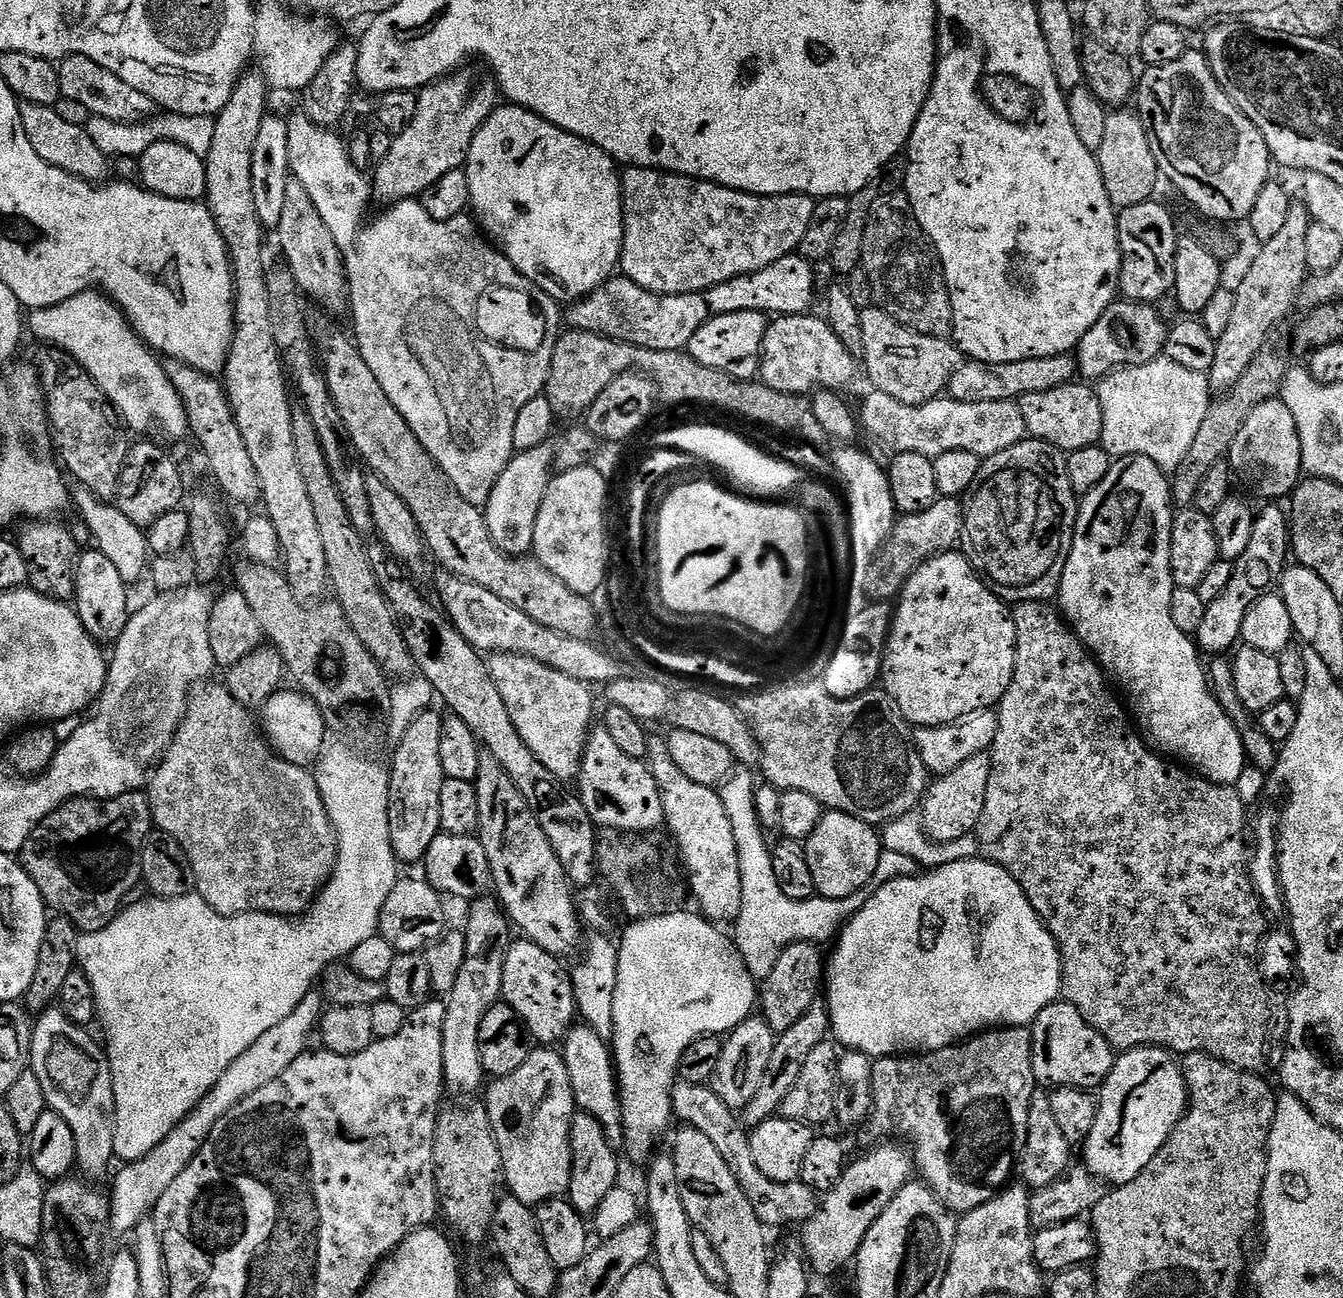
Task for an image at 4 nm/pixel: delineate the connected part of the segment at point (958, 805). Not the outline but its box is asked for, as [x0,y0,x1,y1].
[918,752,991,844]

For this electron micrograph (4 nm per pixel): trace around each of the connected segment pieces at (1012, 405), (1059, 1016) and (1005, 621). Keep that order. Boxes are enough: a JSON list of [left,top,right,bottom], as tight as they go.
[[868,390,1028,458],[1031,1002,1118,1090],[882,550,1016,728]]

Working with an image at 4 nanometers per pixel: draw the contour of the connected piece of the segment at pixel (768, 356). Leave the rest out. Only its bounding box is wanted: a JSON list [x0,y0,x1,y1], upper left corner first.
[759,314,858,394]

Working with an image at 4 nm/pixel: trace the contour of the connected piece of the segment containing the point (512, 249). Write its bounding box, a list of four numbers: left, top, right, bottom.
[466,102,624,302]

